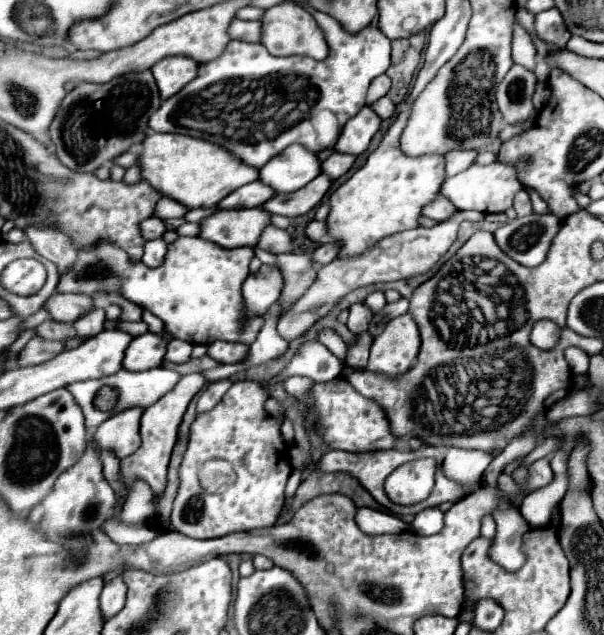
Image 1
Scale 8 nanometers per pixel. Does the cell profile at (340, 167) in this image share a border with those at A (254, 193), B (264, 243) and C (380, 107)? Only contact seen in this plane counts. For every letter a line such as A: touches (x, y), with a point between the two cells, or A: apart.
A: apart
B: apart
C: apart

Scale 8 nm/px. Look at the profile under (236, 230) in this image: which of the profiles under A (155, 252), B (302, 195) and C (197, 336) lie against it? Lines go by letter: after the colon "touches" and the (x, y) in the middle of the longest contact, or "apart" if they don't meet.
A: apart
B: touches (266, 210)
C: touches (221, 246)

